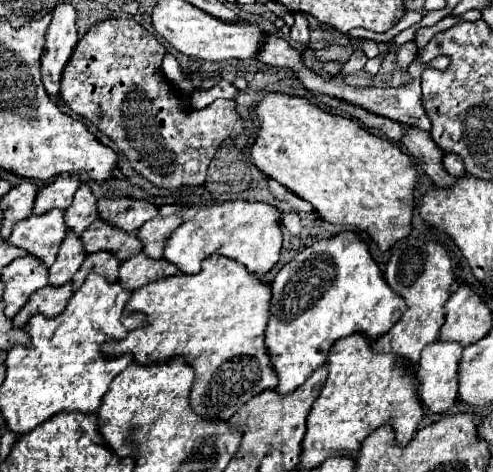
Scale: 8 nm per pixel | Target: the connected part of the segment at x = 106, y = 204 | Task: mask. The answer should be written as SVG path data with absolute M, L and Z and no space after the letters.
M102 197L98 199L98 211L102 219L128 233L138 231L146 221L158 215L158 207L154 203L132 197Z

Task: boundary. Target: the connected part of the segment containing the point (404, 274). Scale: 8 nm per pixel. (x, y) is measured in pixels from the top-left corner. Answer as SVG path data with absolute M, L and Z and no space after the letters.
M406 239L392 249L384 273L388 285L404 297L406 311L388 333L380 335L380 339L374 341L374 349L392 351L400 355L408 365L416 365L422 349L438 339L440 327L444 323L444 303L448 301L454 283L450 253L438 241Z

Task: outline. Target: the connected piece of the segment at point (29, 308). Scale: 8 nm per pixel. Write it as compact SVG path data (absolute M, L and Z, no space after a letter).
M72 283L68 285L60 285L60 287L52 287L46 285L44 289L38 289L30 299L28 305L24 305L24 309L20 309L20 313L12 319L12 323L16 327L24 327L28 323L28 319L36 313L42 313L46 317L54 317L60 315L60 311L66 309L70 297L74 295L72 291Z

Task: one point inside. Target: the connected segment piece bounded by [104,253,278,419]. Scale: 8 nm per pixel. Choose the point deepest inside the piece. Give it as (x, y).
(216, 319)

